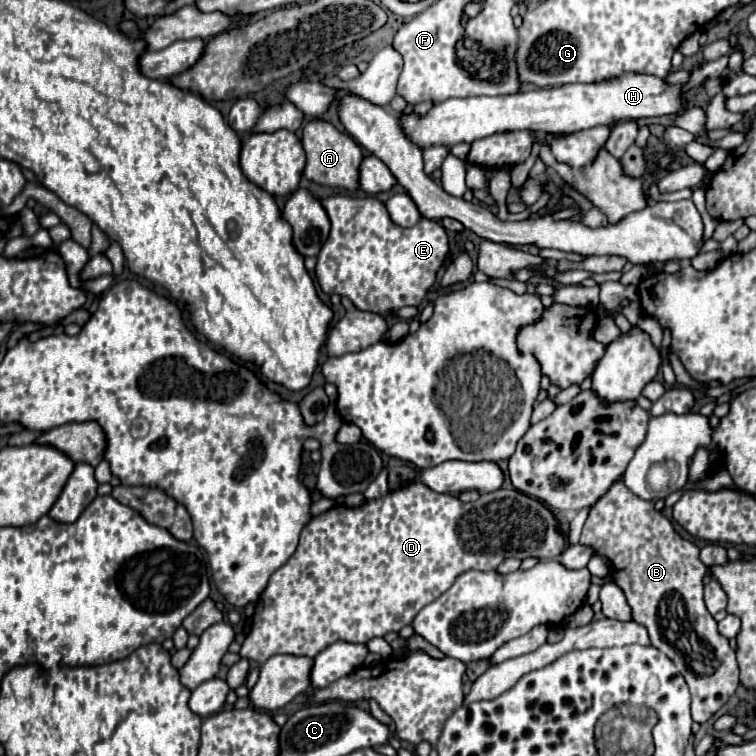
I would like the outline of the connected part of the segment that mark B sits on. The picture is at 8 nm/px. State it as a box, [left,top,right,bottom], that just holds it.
[581,481,739,723]

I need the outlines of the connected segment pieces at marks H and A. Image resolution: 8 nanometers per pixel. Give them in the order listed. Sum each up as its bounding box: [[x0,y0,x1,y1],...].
[[399,71,687,149],[303,121,363,189]]

